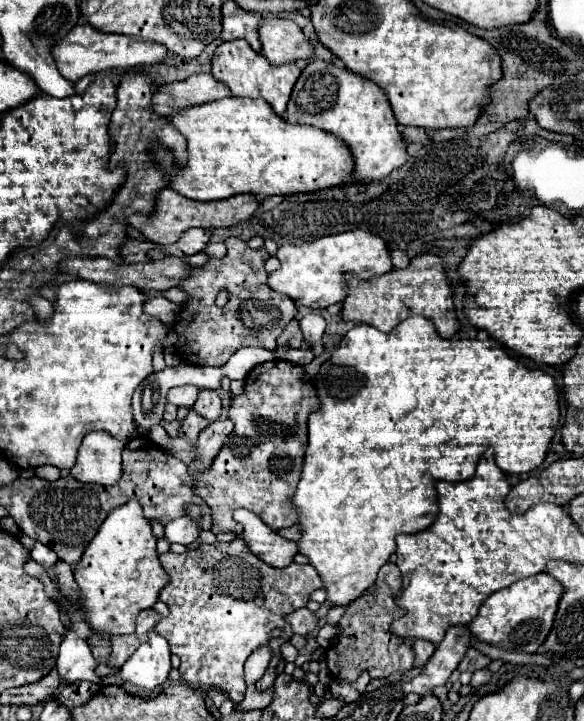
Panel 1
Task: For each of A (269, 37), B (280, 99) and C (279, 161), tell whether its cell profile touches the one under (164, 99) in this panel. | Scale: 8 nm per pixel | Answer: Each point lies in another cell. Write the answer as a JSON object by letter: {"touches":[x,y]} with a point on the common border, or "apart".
{"A":"apart","B":{"touches":[221,82]},"C":{"touches":[199,104]}}

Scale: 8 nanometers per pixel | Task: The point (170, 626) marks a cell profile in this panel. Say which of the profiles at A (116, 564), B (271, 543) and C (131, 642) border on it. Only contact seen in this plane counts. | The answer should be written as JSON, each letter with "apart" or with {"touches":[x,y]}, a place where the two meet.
{"A":{"touches":[165,572]},"B":{"touches":[260,558]},"C":"apart"}

